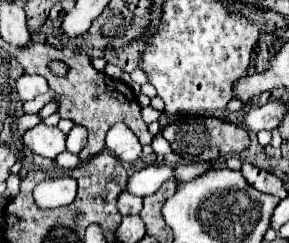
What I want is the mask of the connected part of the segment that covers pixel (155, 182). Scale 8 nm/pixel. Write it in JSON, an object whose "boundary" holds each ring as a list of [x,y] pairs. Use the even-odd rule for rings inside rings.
{"boundary":[[[149,165],[149,167],[137,171],[135,175],[129,177],[127,191],[133,193],[133,195],[137,195],[137,197],[147,197],[147,195],[155,193],[167,179],[175,179],[177,185],[181,183],[175,177],[175,171],[171,167],[167,167],[167,165],[159,165],[159,167]]]}

